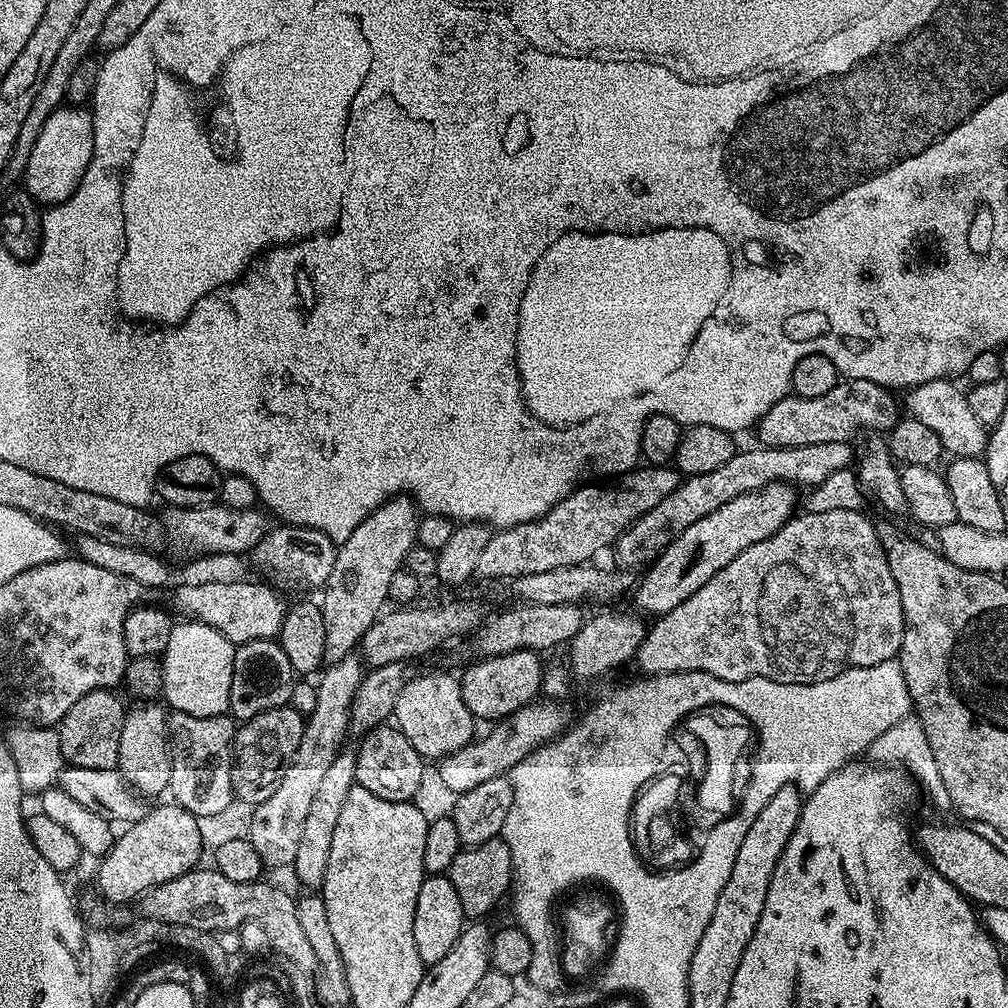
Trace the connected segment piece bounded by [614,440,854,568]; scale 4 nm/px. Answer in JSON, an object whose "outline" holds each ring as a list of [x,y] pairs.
{"outline":[[[847,440],[822,442],[814,446],[797,448],[755,446],[756,448],[750,449],[749,452],[737,451],[736,456],[730,458],[730,462],[718,466],[718,470],[710,470],[710,474],[685,477],[673,494],[662,498],[653,510],[648,510],[616,540],[614,551],[621,563],[619,565],[624,568],[647,565],[664,552],[666,546],[672,544],[687,526],[692,526],[699,519],[706,518],[706,514],[714,514],[714,510],[718,510],[718,506],[726,506],[730,498],[738,498],[742,494],[750,494],[758,491],[759,488],[765,488],[768,484],[781,482],[799,486],[801,489],[804,487],[804,490],[815,488],[817,484],[826,482],[830,474],[853,463],[852,446]]]}

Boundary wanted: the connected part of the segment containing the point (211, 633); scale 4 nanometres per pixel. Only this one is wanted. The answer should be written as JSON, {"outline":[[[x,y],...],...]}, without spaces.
{"outline":[[[181,621],[173,623],[170,641],[160,657],[163,666],[163,701],[173,711],[190,714],[192,717],[225,715],[229,711],[236,646],[214,627],[200,621]]]}

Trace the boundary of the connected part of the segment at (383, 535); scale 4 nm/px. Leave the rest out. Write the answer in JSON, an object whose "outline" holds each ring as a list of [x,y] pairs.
{"outline":[[[407,495],[393,496],[386,503],[372,511],[362,523],[351,532],[350,538],[341,541],[336,549],[334,567],[323,587],[320,605],[323,610],[324,659],[329,664],[336,664],[348,656],[360,643],[366,630],[381,615],[383,604],[387,603],[390,579],[401,571],[406,554],[416,546],[417,528],[420,510],[415,500]]]}

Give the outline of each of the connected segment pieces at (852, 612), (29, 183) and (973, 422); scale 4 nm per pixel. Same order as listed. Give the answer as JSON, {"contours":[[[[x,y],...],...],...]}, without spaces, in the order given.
{"contours":[[[[826,510],[826,514],[814,514],[805,511],[804,516],[801,514],[793,515],[792,519],[787,520],[782,527],[770,538],[766,538],[762,542],[754,542],[754,546],[750,546],[746,550],[742,550],[742,554],[738,554],[738,558],[734,558],[734,562],[730,562],[730,566],[726,566],[722,570],[718,570],[718,574],[714,574],[714,578],[710,578],[710,582],[706,582],[706,586],[702,586],[702,590],[698,590],[694,594],[690,594],[690,598],[686,598],[686,602],[682,602],[678,606],[674,606],[674,610],[670,610],[664,616],[659,617],[655,621],[656,625],[647,629],[644,641],[639,650],[636,651],[634,657],[635,663],[640,663],[641,673],[650,676],[661,676],[667,672],[705,672],[714,678],[722,678],[730,682],[742,682],[750,678],[766,678],[774,682],[782,682],[783,684],[813,684],[814,682],[822,682],[834,678],[838,674],[842,674],[847,668],[853,666],[865,668],[866,666],[874,666],[878,662],[886,662],[887,660],[895,660],[900,655],[900,647],[902,646],[902,638],[904,637],[904,611],[902,610],[902,598],[898,594],[898,586],[894,582],[894,574],[890,574],[890,562],[886,562],[886,554],[884,547],[878,542],[878,534],[876,533],[875,523],[864,517],[865,513],[860,510]]],[[[61,106],[46,118],[34,150],[30,150],[28,165],[22,177],[23,191],[29,192],[41,206],[65,204],[78,190],[90,158],[94,154],[94,122],[92,113],[84,106]]],[[[947,379],[916,385],[907,393],[907,415],[913,420],[922,422],[925,426],[930,426],[930,430],[934,430],[934,434],[938,434],[945,453],[949,457],[983,457],[988,450],[989,429],[982,422],[978,422],[974,410],[970,410],[967,395],[963,391],[959,392],[952,384],[955,383],[951,379]]]]}

